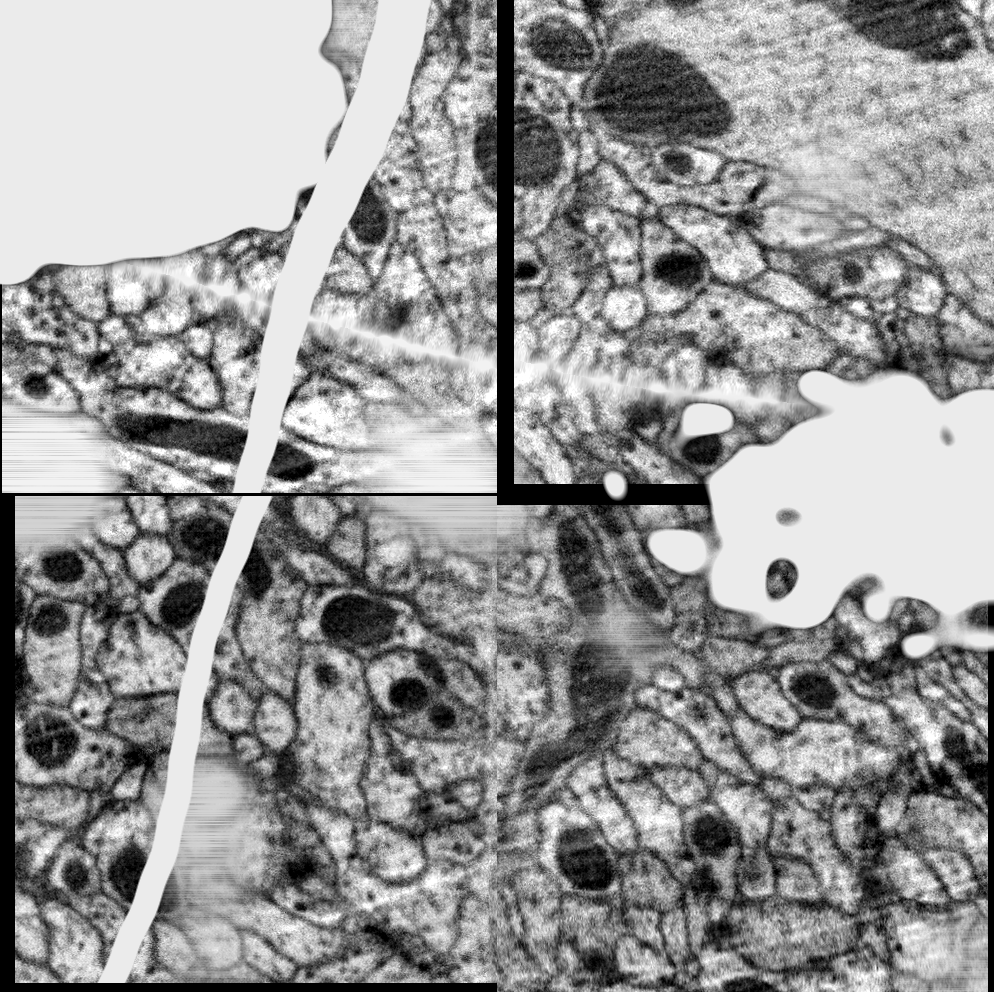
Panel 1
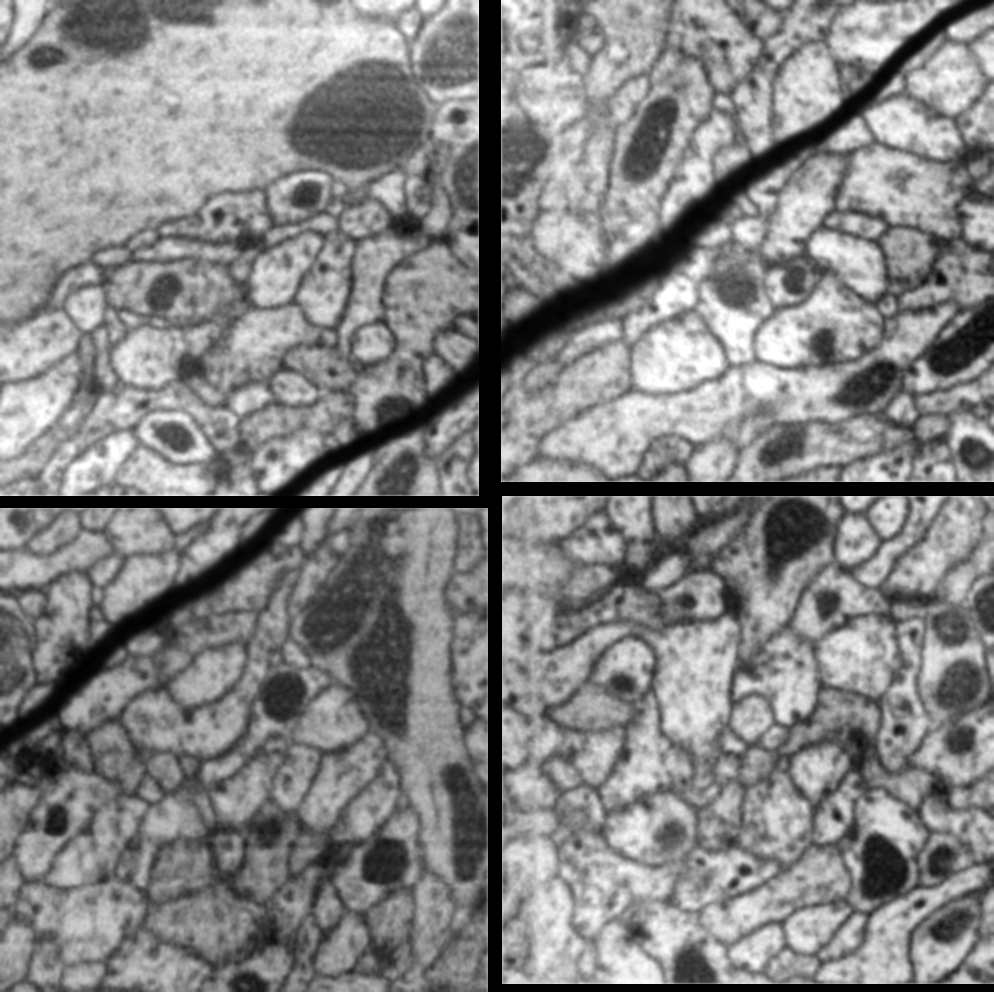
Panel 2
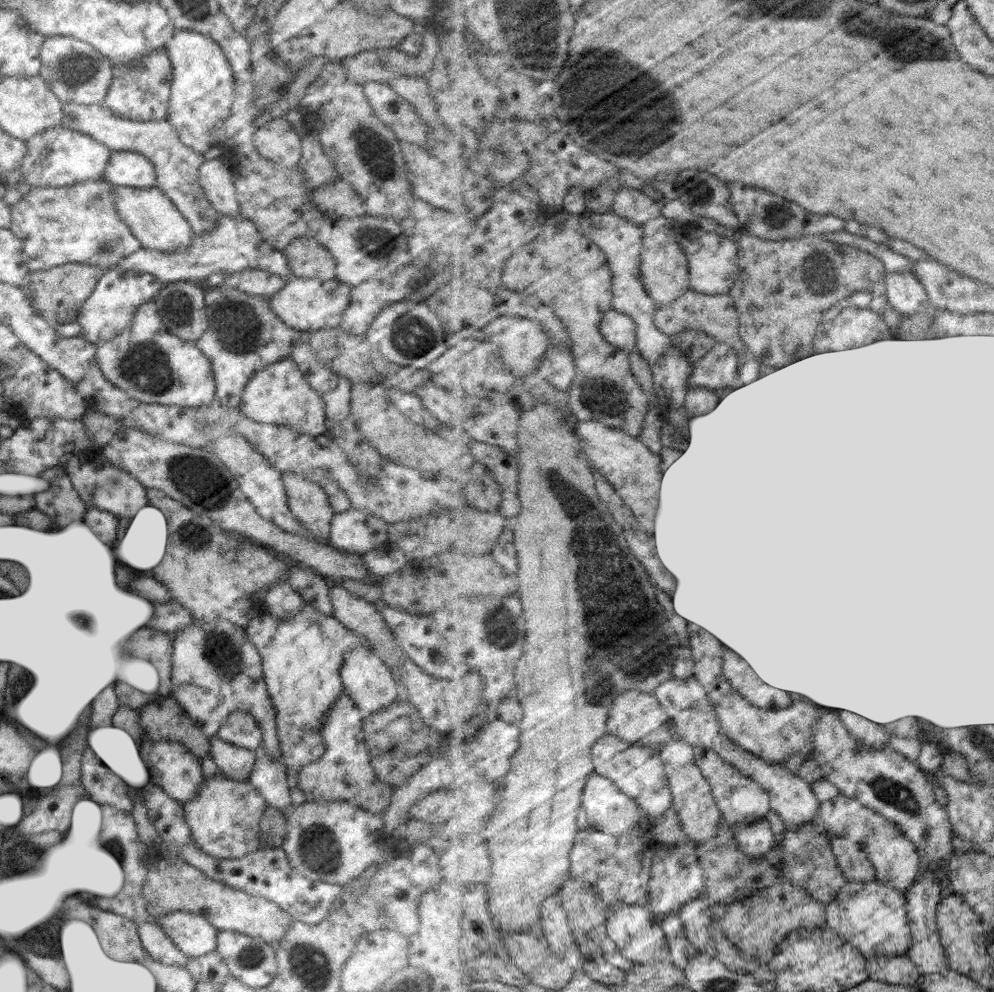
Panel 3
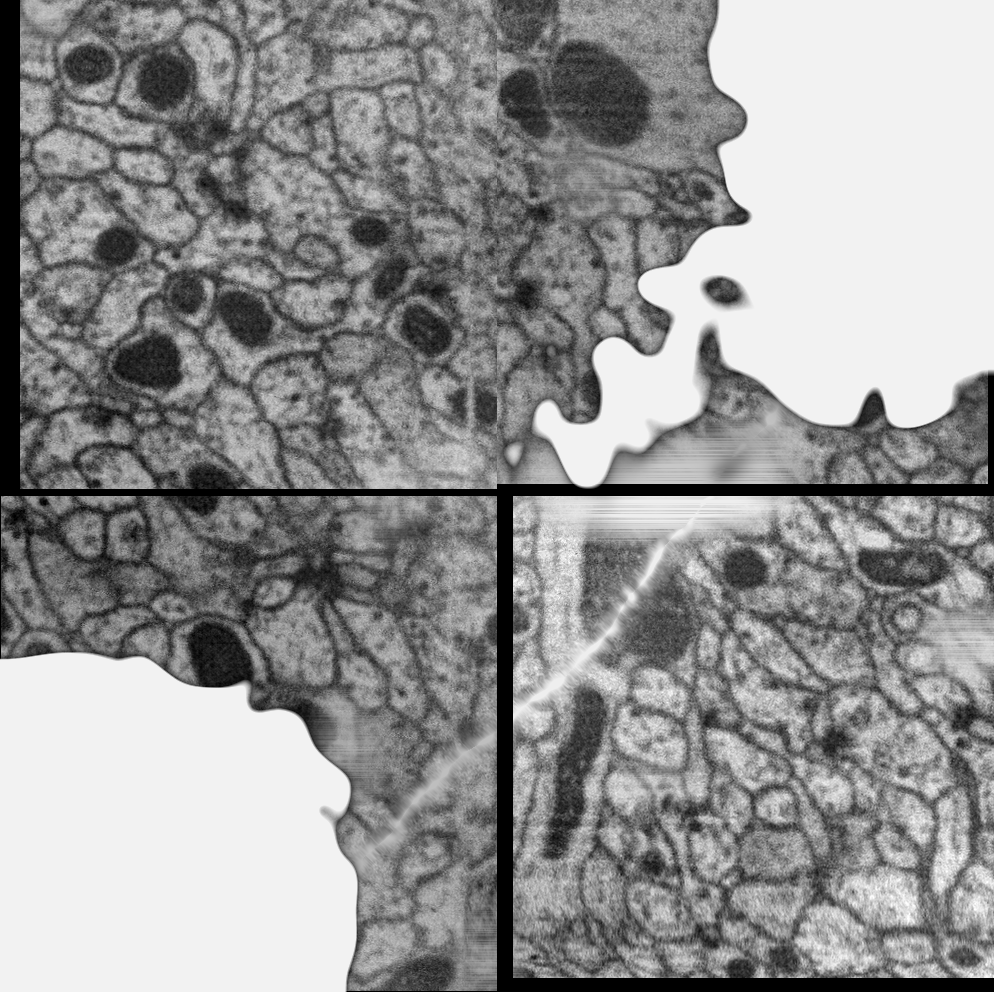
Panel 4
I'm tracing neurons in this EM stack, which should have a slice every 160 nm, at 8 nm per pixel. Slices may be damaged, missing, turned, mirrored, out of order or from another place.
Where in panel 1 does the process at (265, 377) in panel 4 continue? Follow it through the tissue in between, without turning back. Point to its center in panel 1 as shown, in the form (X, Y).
(323, 411)

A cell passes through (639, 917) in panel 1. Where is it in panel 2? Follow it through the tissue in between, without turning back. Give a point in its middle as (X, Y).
(327, 910)

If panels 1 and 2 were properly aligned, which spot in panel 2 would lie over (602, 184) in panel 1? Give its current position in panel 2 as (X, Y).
(405, 211)

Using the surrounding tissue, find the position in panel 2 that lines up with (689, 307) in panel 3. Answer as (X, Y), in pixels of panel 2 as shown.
(295, 319)

